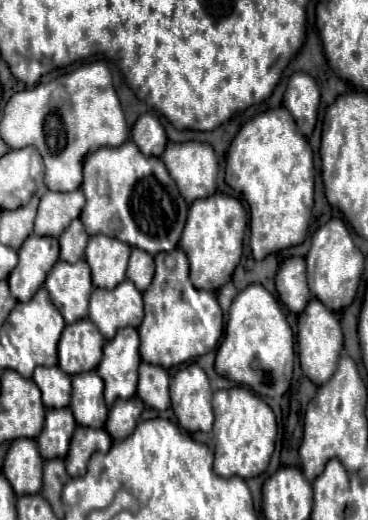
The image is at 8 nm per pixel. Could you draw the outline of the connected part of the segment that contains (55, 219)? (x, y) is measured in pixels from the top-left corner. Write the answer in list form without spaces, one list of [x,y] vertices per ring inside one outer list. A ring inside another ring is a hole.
[[[80,189],[70,193],[46,191],[40,197],[34,233],[60,237],[62,231],[70,225],[70,221],[80,215],[82,207],[84,207],[84,193]]]

